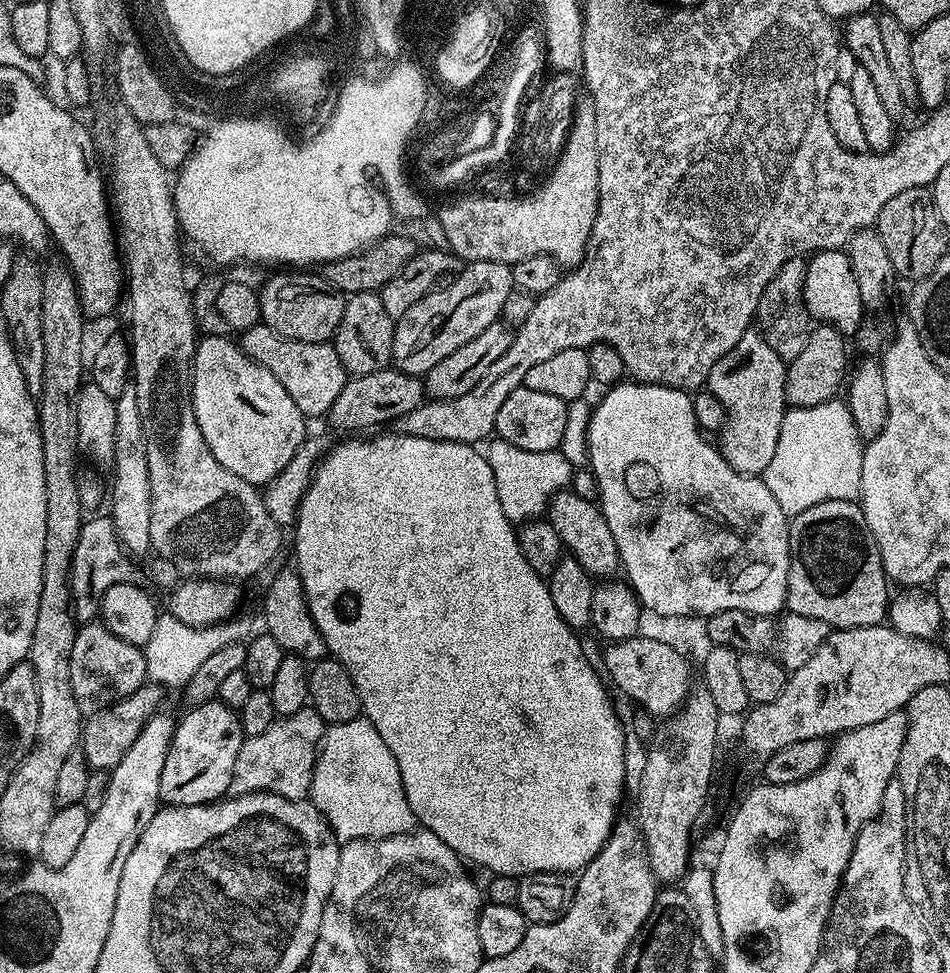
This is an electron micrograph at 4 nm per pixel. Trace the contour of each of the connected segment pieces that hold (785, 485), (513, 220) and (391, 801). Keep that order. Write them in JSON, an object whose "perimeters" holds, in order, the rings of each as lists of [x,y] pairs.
{"perimeters":[[[[843,399],[805,408],[789,407],[782,418],[774,458],[770,458],[770,466],[766,466],[762,479],[790,518],[802,510],[810,510],[810,506],[818,506],[818,502],[857,501],[861,490],[863,445]]],[[[584,98],[584,101],[577,106],[576,113],[567,125],[565,146],[560,152],[559,159],[552,165],[551,171],[539,187],[540,196],[535,198],[480,200],[480,204],[459,204],[459,206],[449,203],[441,212],[438,212],[442,230],[446,230],[448,248],[464,262],[489,260],[511,266],[527,256],[552,256],[561,266],[579,264],[592,233],[600,197],[598,194],[598,118],[591,99]]],[[[367,718],[325,727],[316,765],[312,767],[310,802],[324,815],[332,833],[341,842],[390,838],[417,827],[416,815],[410,810],[410,802],[406,802],[398,762],[394,762],[390,746],[382,742],[382,734],[374,730]]]]}

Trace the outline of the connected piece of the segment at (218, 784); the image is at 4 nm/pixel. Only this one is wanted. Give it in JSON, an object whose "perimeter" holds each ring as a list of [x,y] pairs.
{"perimeter":[[[219,699],[188,708],[185,713],[179,717],[160,775],[161,801],[174,808],[219,801],[228,792],[234,758],[238,758],[238,750],[246,738],[239,715]]]}

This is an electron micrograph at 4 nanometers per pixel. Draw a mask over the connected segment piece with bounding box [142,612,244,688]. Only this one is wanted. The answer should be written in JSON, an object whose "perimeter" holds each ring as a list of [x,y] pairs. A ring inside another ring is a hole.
{"perimeter":[[[167,612],[159,613],[148,642],[142,646],[146,660],[147,679],[151,683],[154,681],[158,684],[177,686],[177,688],[184,687],[195,670],[202,666],[215,651],[224,646],[239,643],[244,638],[242,637],[243,624],[234,621],[235,619],[229,618],[206,627],[190,627]]]}

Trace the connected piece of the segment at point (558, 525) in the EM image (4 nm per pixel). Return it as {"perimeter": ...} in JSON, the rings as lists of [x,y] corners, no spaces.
{"perimeter":[[[557,491],[548,501],[546,519],[550,526],[554,526],[567,555],[576,560],[578,566],[582,566],[582,570],[586,570],[588,577],[600,582],[607,581],[615,577],[622,568],[614,534],[610,534],[610,526],[606,526],[606,518],[601,514],[600,505],[595,499],[587,500],[576,492],[568,491]]]}

